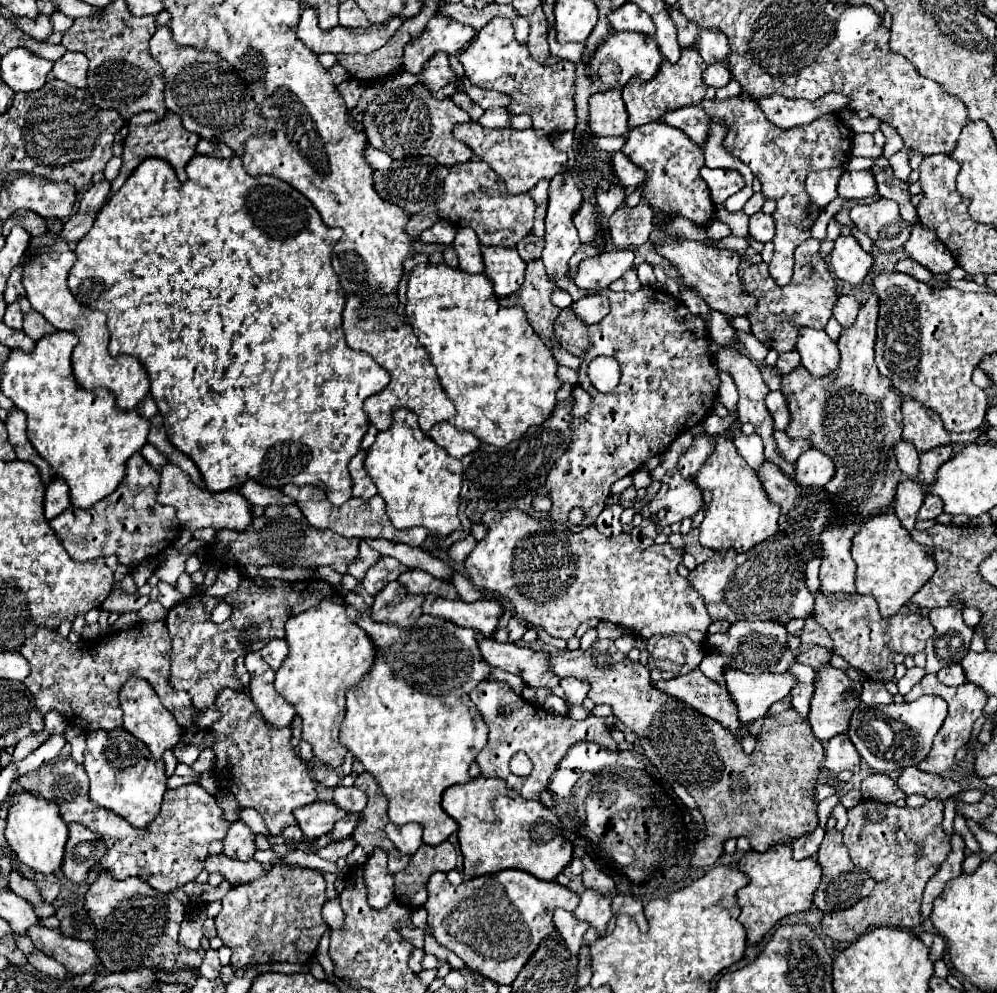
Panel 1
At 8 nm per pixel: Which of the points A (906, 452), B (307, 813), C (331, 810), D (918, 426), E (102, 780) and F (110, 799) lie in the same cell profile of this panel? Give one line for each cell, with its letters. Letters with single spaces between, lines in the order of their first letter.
A
B C
D
E F

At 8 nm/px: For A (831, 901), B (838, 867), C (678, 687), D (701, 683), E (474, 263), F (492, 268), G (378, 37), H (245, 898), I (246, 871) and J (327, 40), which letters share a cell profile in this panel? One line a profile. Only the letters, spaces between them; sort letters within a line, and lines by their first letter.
A B
C D
E
F
G J
H
I

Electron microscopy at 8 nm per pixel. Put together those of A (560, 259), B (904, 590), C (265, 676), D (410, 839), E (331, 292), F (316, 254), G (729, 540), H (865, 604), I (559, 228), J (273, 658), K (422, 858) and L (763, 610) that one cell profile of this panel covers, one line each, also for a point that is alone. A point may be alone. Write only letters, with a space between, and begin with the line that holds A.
A I
B
C
D
E F
G
H
J
K
L

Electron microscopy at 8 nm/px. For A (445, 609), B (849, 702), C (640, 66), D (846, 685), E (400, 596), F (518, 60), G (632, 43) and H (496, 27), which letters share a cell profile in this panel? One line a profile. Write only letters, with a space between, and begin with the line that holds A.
A
B D
C G
E
F H

